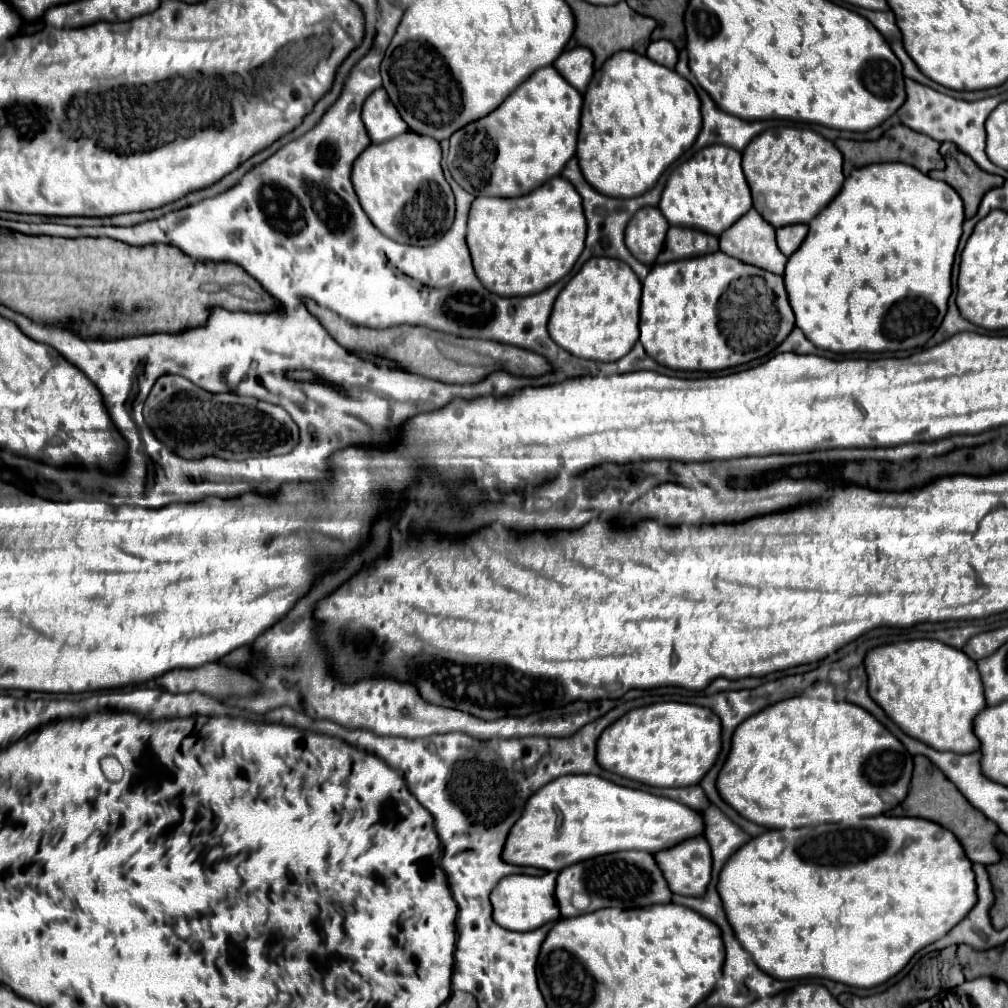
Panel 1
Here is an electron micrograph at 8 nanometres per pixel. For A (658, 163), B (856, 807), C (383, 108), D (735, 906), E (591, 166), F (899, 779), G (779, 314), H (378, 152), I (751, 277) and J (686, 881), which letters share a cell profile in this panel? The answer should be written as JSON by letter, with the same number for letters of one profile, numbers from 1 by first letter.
{"A":1,"B":2,"C":3,"D":4,"E":1,"F":2,"G":5,"H":6,"I":5,"J":7}

